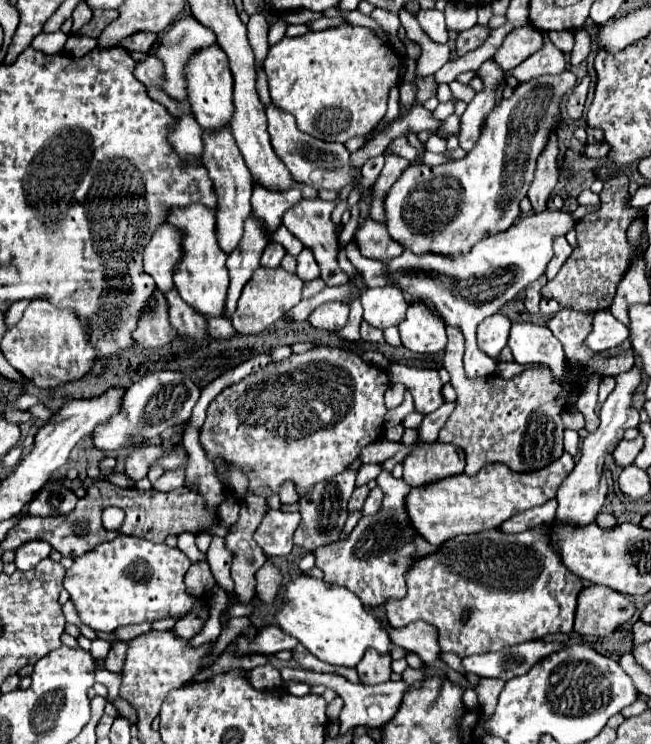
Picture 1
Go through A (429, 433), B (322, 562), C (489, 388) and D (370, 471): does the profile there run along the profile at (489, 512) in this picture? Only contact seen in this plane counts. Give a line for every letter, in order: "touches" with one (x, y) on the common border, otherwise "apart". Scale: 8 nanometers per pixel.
A: apart
B: touches (412, 525)
C: touches (512, 469)
D: apart

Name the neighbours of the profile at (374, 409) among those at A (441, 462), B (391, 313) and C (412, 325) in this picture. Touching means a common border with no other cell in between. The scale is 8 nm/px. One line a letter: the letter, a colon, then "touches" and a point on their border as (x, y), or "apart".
A: apart
B: apart
C: apart

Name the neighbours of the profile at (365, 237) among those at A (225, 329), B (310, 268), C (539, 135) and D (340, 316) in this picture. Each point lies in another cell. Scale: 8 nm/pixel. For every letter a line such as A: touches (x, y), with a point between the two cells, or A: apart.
A: apart
B: apart
C: touches (393, 237)
D: apart

